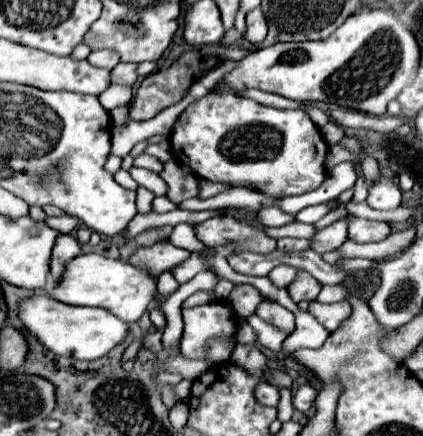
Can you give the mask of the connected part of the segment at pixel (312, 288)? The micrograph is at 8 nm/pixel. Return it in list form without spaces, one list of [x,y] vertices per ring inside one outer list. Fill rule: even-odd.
[[[298,270],[294,282],[292,282],[286,290],[288,290],[288,294],[290,294],[290,298],[292,298],[294,302],[302,302],[302,300],[312,302],[312,300],[316,300],[316,296],[318,296],[318,288],[322,290],[322,286],[320,286],[320,282],[318,282],[316,278],[312,278],[312,276],[310,276],[308,272],[304,272],[304,270]]]

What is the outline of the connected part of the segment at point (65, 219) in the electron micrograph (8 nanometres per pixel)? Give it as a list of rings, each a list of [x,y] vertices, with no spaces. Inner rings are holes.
[[[63,215],[58,217],[46,217],[44,223],[63,234],[71,233],[78,226],[76,217]]]

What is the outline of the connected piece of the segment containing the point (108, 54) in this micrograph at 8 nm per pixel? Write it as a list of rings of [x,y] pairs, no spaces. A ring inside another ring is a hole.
[[[98,50],[98,52],[92,52],[88,56],[88,62],[94,64],[94,66],[98,66],[98,68],[112,70],[120,62],[120,56],[114,54],[114,50]]]

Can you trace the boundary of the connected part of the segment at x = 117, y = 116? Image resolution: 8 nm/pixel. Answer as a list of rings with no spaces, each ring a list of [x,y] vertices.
[[[120,106],[109,111],[111,124],[114,126],[120,126],[124,124],[128,119],[128,106]]]

